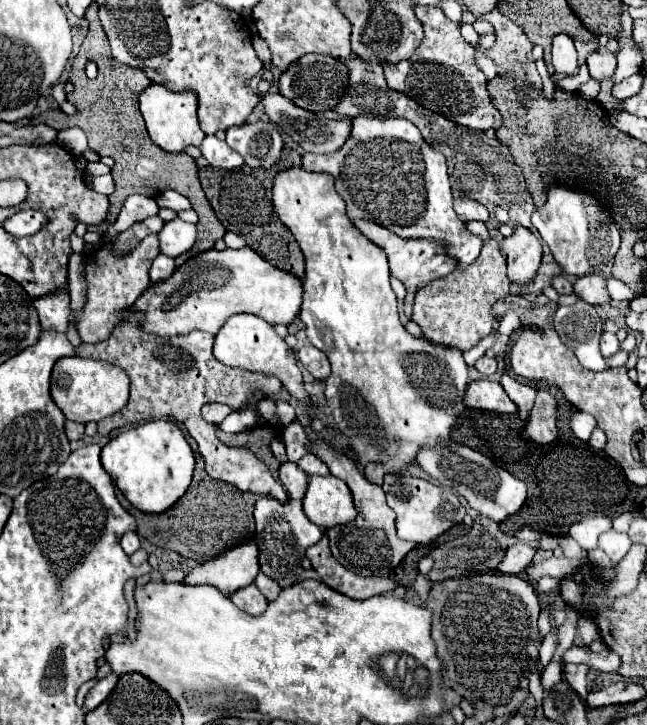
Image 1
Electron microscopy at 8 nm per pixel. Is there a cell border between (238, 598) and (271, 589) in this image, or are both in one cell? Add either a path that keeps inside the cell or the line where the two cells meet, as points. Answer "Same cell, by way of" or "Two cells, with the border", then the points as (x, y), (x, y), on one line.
Two cells, with the border (254, 583), (258, 587), (258, 590), (260, 590), (260, 592), (262, 592), (262, 594), (264, 594), (264, 596), (269, 601)

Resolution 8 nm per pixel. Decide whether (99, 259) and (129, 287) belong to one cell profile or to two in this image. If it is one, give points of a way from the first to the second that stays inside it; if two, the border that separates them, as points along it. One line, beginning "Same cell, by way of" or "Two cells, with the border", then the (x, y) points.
Same cell, by way of (123, 269), (131, 285)

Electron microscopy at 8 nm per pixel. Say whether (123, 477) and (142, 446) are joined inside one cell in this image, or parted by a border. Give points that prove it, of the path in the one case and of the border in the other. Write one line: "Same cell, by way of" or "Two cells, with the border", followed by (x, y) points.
Same cell, by way of (124, 477)

